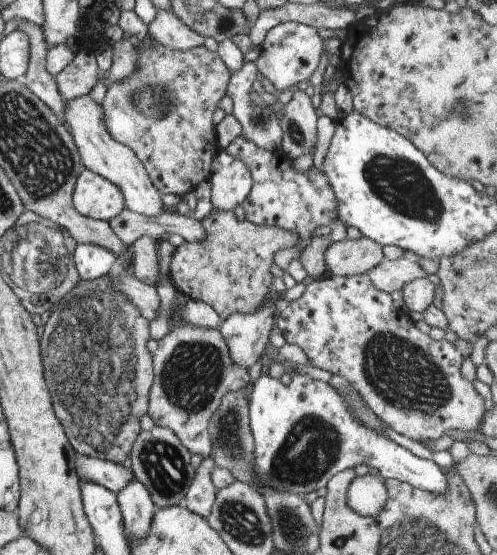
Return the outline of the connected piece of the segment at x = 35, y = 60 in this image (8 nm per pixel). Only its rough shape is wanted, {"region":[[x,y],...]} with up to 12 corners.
{"region":[[21,22],[29,58],[21,82],[63,123],[65,101],[45,68],[42,30]]}

